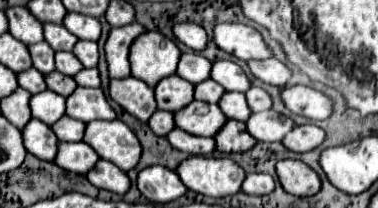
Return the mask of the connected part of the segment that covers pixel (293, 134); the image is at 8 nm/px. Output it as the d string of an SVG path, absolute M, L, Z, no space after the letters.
M300 125L300 127L294 127L290 131L290 135L286 135L286 139L282 143L290 151L306 153L306 151L316 149L322 141L324 141L324 131L320 127L316 127L316 125Z

